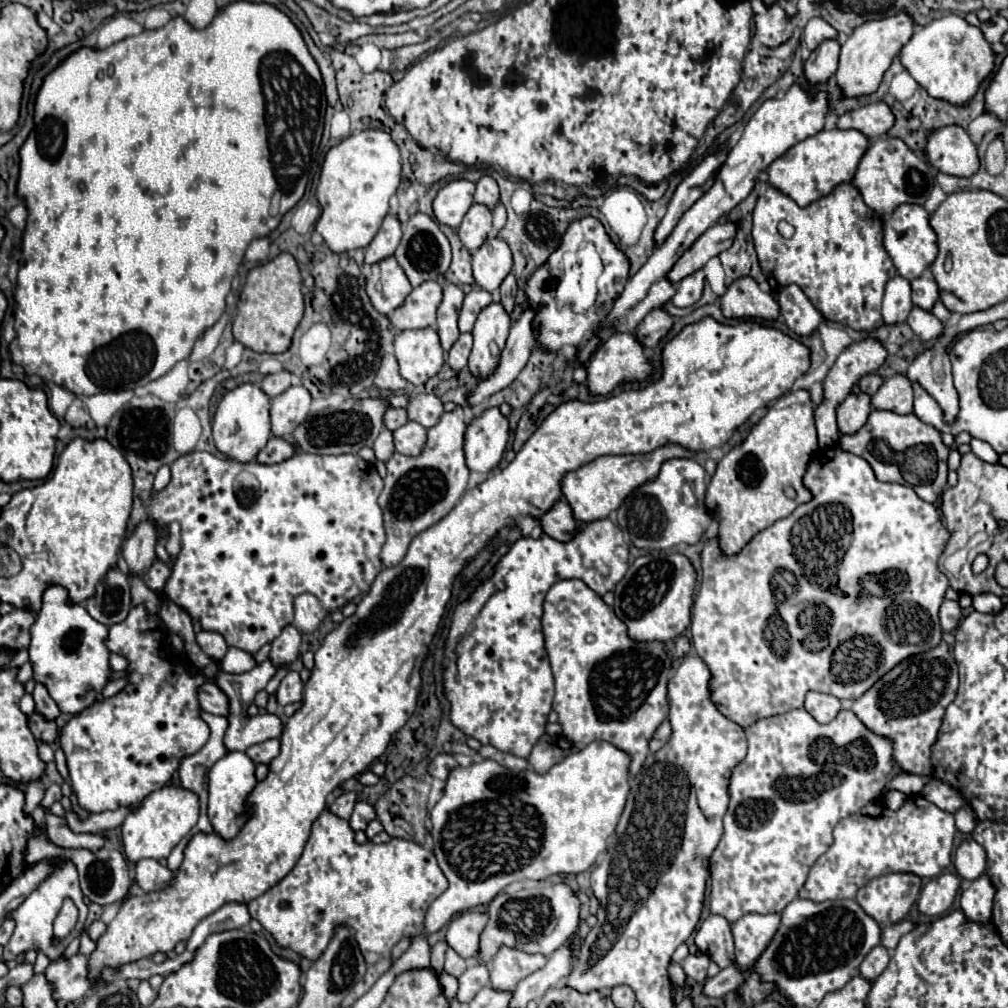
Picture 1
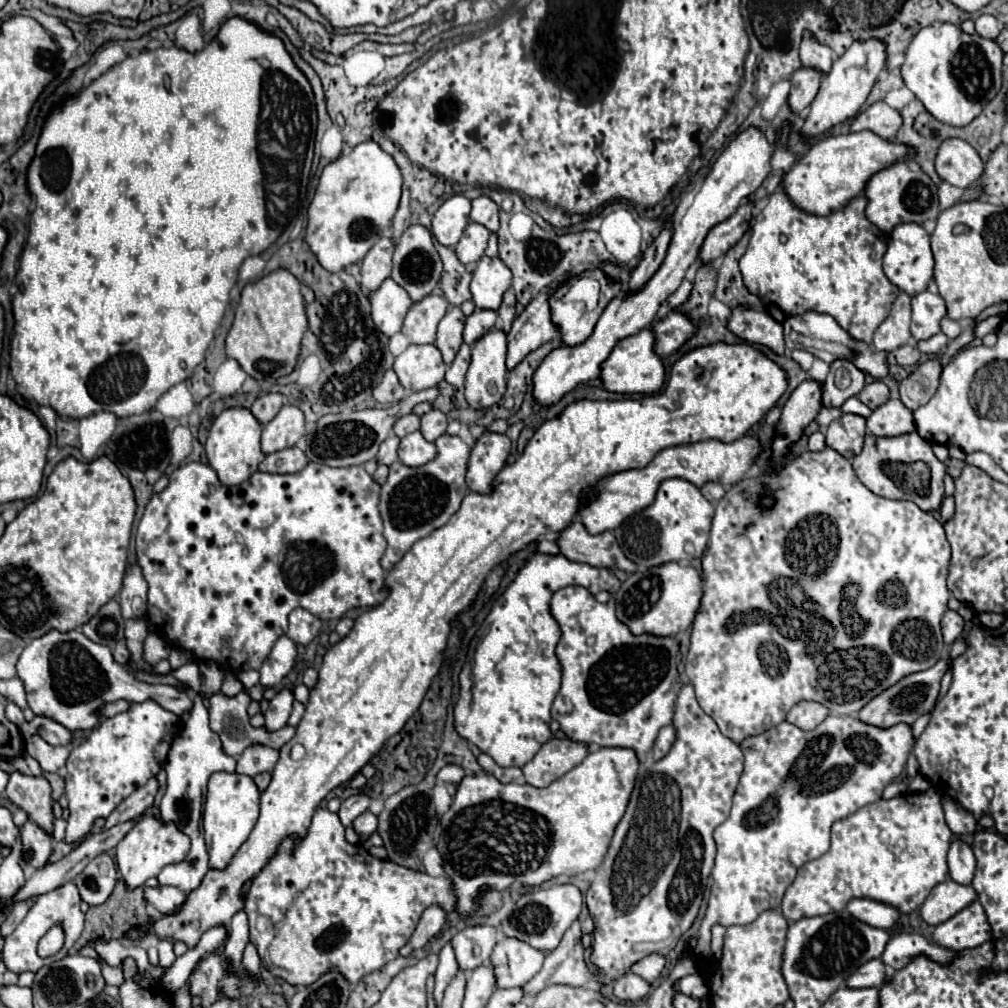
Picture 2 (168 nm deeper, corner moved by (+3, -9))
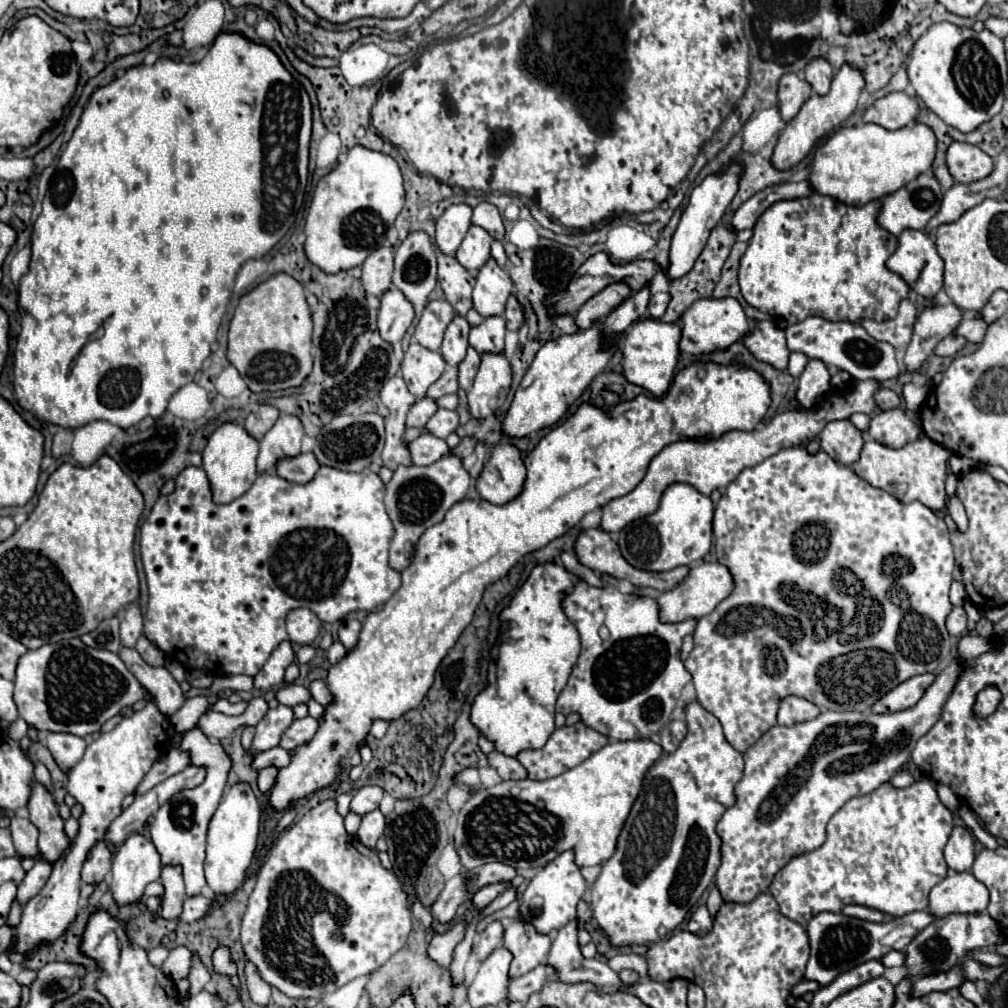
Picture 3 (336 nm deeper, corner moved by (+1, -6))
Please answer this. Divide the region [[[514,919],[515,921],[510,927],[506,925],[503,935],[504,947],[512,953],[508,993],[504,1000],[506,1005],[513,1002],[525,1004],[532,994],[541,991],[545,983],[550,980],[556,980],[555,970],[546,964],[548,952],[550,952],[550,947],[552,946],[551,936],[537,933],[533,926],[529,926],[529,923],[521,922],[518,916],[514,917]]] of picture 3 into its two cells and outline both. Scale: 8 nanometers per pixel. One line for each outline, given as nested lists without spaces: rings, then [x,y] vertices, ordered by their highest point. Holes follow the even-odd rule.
[[[518,916],[514,919],[510,927],[506,925],[503,935],[504,947],[512,953],[509,980],[526,975],[538,965],[546,964],[552,946],[551,936],[537,933],[533,926],[521,922]]]
[[[548,964],[538,965],[532,971],[509,980],[508,993],[504,1003],[519,1002],[525,1004],[530,996],[540,992],[542,986],[550,980],[556,980],[556,972]]]

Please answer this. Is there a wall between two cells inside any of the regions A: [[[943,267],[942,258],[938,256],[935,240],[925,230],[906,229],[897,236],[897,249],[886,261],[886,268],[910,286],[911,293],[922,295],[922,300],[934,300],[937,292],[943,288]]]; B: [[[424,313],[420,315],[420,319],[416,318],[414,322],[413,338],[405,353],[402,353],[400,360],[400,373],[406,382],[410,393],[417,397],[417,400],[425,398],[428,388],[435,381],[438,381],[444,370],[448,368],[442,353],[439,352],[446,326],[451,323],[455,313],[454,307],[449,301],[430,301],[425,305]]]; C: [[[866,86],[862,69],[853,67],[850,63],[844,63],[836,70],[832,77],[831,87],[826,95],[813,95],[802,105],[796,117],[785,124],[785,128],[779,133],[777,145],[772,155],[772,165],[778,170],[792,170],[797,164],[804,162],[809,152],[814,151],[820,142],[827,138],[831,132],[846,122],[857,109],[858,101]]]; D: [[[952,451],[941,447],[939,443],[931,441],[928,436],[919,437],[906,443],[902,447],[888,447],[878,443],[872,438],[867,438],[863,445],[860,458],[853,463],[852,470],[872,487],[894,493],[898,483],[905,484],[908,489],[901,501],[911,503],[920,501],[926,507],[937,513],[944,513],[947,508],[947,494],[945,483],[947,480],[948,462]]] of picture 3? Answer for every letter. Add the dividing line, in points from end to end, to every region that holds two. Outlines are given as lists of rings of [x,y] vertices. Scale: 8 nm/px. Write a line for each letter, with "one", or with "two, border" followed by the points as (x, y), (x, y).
A: one
B: two, border (412, 339), (431, 350), (438, 351)
C: one
D: one

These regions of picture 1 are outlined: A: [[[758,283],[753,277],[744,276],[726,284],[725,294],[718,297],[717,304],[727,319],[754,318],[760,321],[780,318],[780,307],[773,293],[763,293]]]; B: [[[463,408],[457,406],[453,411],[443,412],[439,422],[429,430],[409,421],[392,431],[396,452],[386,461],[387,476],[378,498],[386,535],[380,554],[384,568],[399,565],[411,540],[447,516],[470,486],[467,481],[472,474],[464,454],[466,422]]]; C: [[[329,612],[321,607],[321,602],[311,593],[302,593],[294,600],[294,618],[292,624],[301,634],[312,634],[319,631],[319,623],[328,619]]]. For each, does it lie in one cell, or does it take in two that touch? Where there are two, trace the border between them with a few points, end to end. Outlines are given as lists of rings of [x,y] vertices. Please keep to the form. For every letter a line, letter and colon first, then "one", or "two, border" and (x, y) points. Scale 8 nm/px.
A: one
B: two, border (428, 430), (424, 445), (417, 454), (407, 455), (396, 452)
C: one

